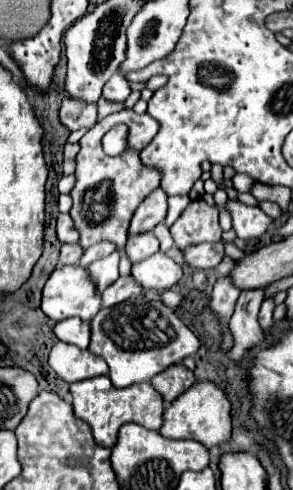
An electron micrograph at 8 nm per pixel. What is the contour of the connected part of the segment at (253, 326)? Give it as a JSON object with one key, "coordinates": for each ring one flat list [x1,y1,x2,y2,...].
{"coordinates":[[264,289,240,291,240,297,236,301,236,307,230,319,230,331,234,337,232,359,236,361,246,357,250,349,264,339,258,323,258,309,262,301,264,301]]}

